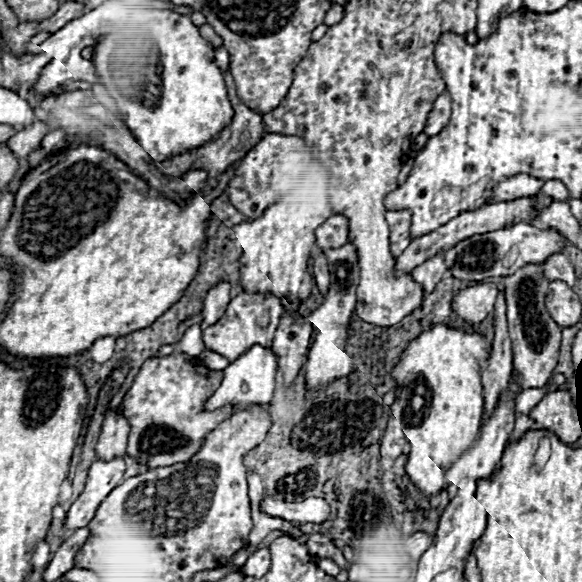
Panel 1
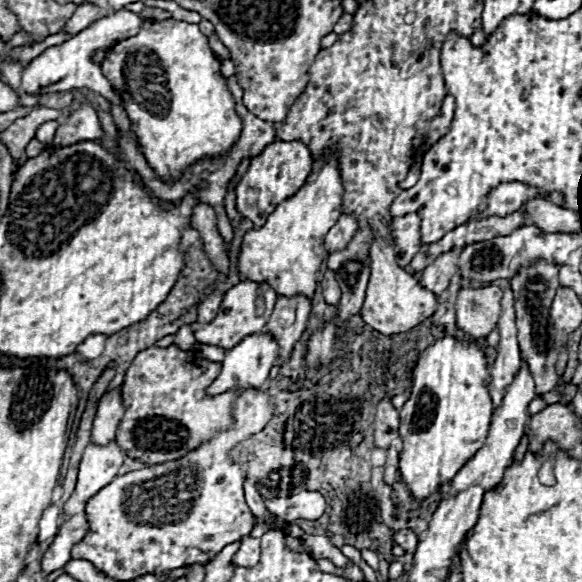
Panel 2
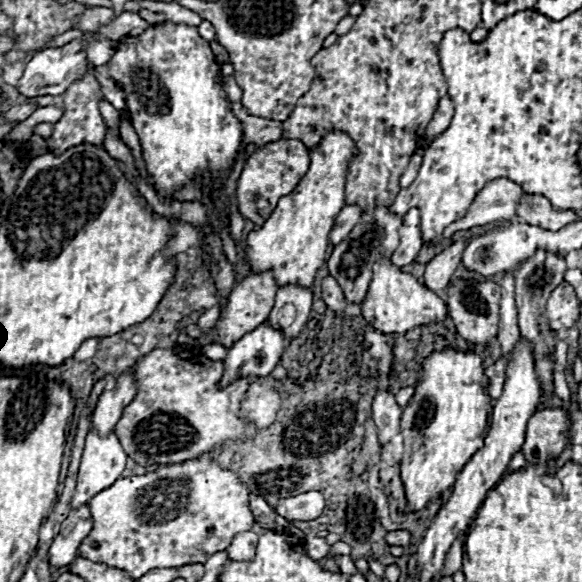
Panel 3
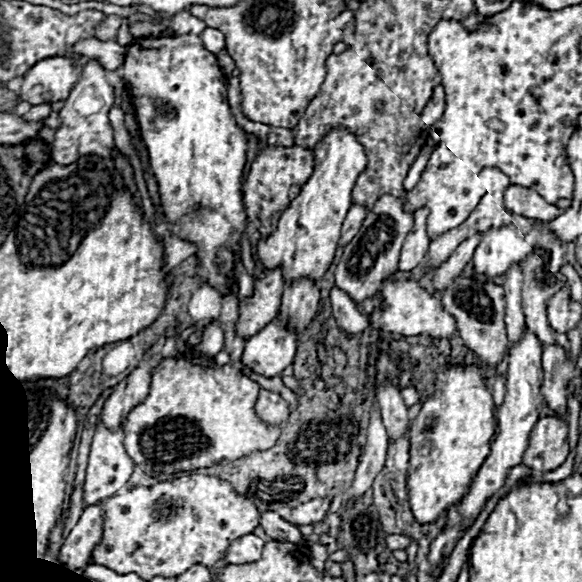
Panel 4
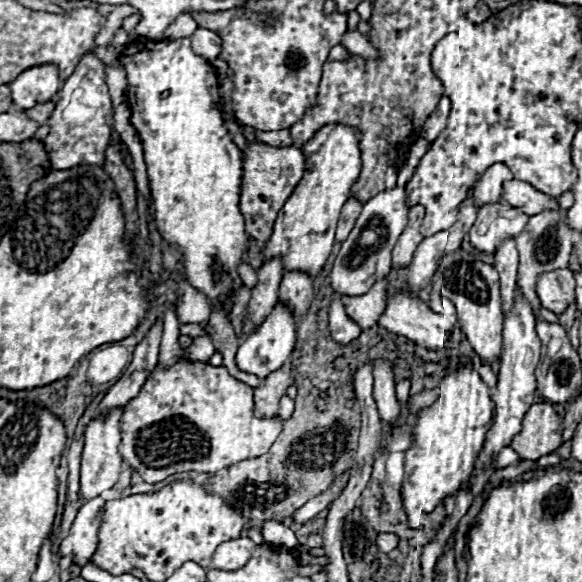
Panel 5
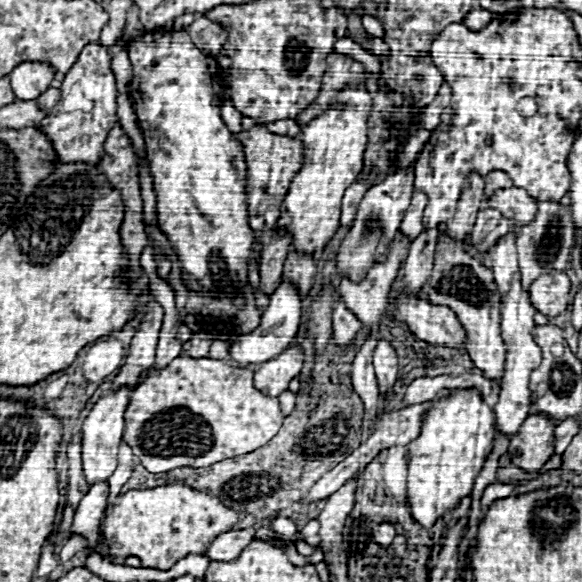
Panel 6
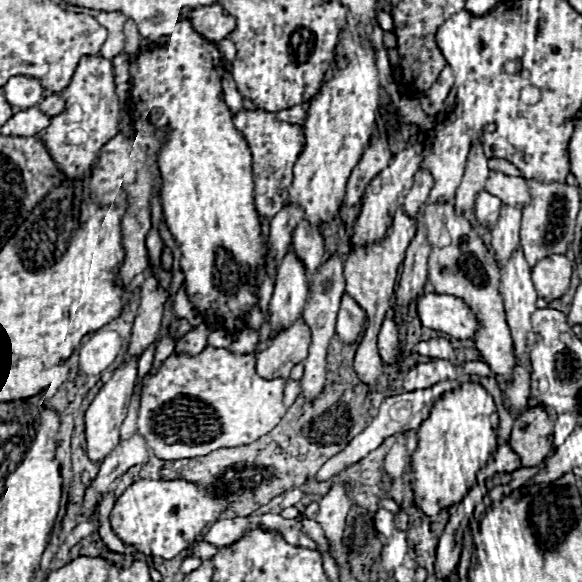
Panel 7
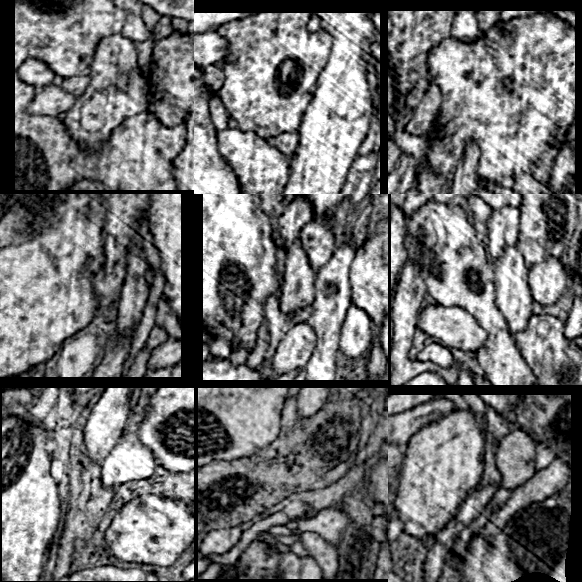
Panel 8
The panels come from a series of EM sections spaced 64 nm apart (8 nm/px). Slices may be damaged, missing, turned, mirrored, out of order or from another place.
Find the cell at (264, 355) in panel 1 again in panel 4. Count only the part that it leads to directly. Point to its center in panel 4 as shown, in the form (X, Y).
(270, 354)

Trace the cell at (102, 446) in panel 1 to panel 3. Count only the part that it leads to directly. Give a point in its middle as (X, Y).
(109, 412)

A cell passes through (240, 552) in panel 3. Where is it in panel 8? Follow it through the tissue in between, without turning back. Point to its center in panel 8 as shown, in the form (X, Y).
(219, 542)

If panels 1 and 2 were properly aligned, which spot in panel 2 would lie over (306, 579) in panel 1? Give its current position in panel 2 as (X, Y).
(299, 572)

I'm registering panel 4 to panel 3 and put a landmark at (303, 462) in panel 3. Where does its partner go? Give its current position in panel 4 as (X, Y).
(309, 469)

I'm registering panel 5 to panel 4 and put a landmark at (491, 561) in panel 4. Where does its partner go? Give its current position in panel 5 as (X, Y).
(486, 545)

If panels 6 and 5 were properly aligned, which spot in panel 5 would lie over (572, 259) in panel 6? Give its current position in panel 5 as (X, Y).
(573, 250)

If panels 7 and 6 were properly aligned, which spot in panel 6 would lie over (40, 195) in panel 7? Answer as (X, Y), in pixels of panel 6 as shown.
(44, 182)

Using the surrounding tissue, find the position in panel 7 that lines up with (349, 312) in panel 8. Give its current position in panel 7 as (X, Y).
(345, 307)

